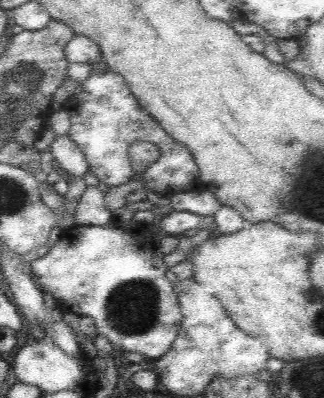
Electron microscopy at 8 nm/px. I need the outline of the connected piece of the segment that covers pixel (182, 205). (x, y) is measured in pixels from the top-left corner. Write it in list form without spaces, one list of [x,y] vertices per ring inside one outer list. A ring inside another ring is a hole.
[[[210,191],[176,192],[168,195],[169,208],[176,211],[189,211],[200,217],[210,217],[218,213],[223,205],[220,200]]]

